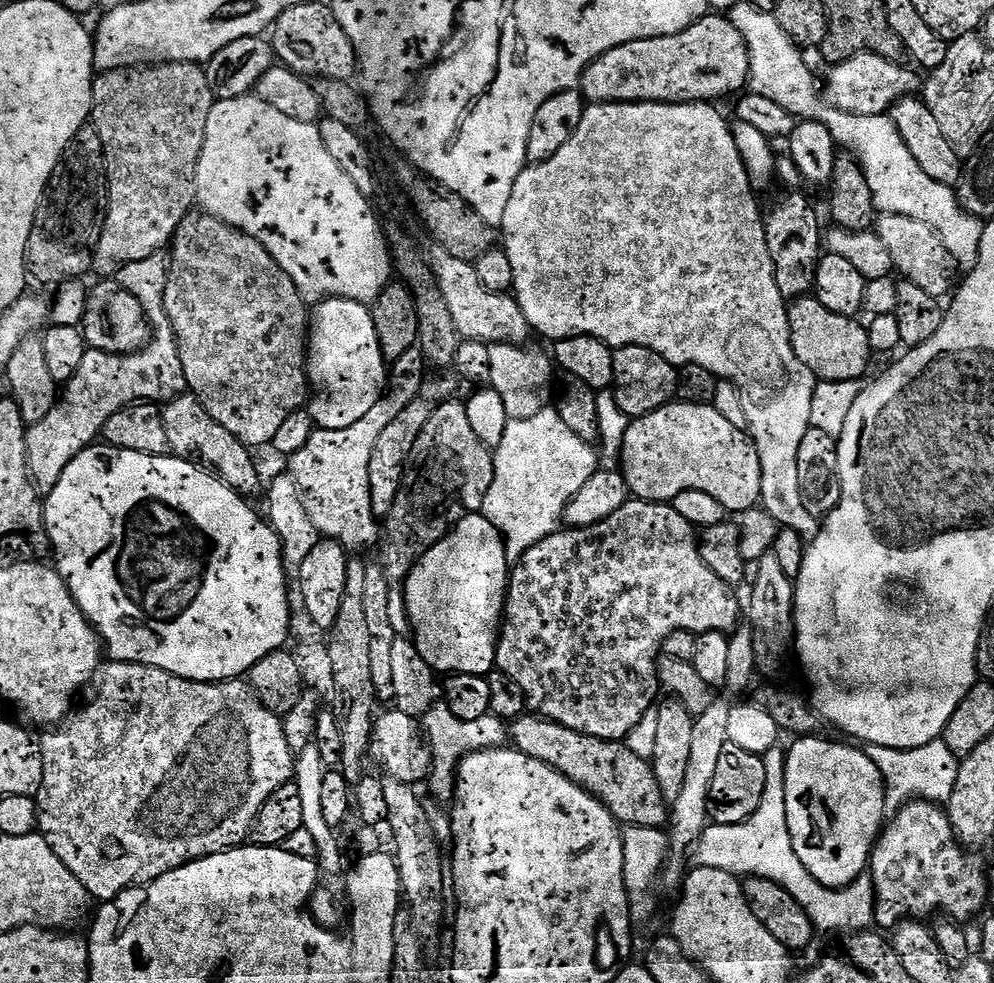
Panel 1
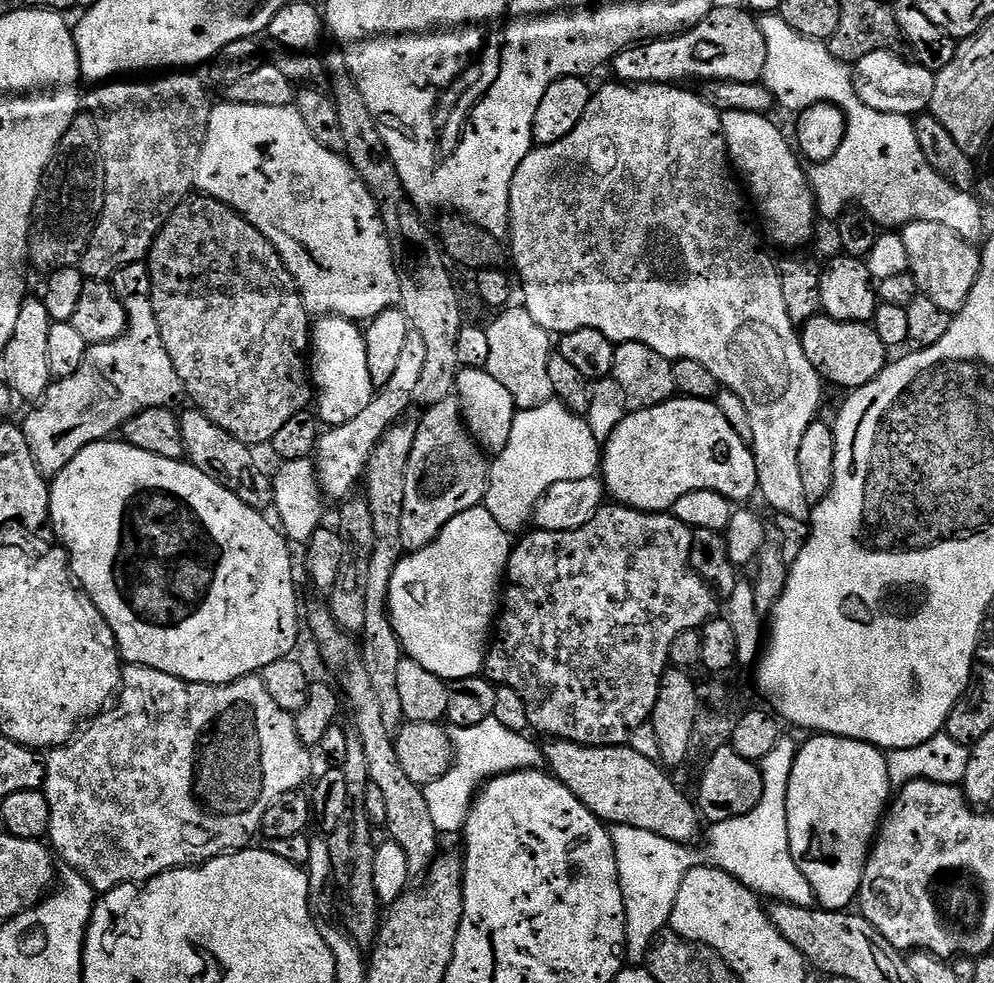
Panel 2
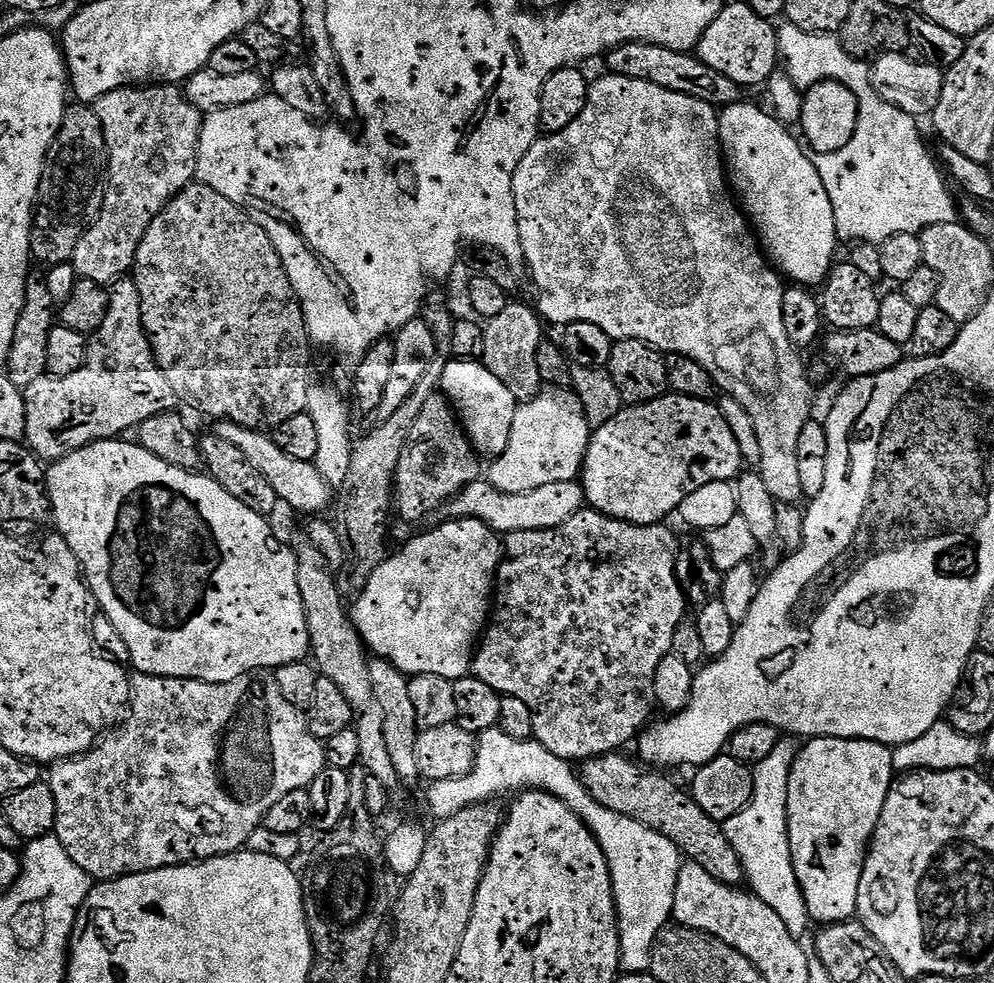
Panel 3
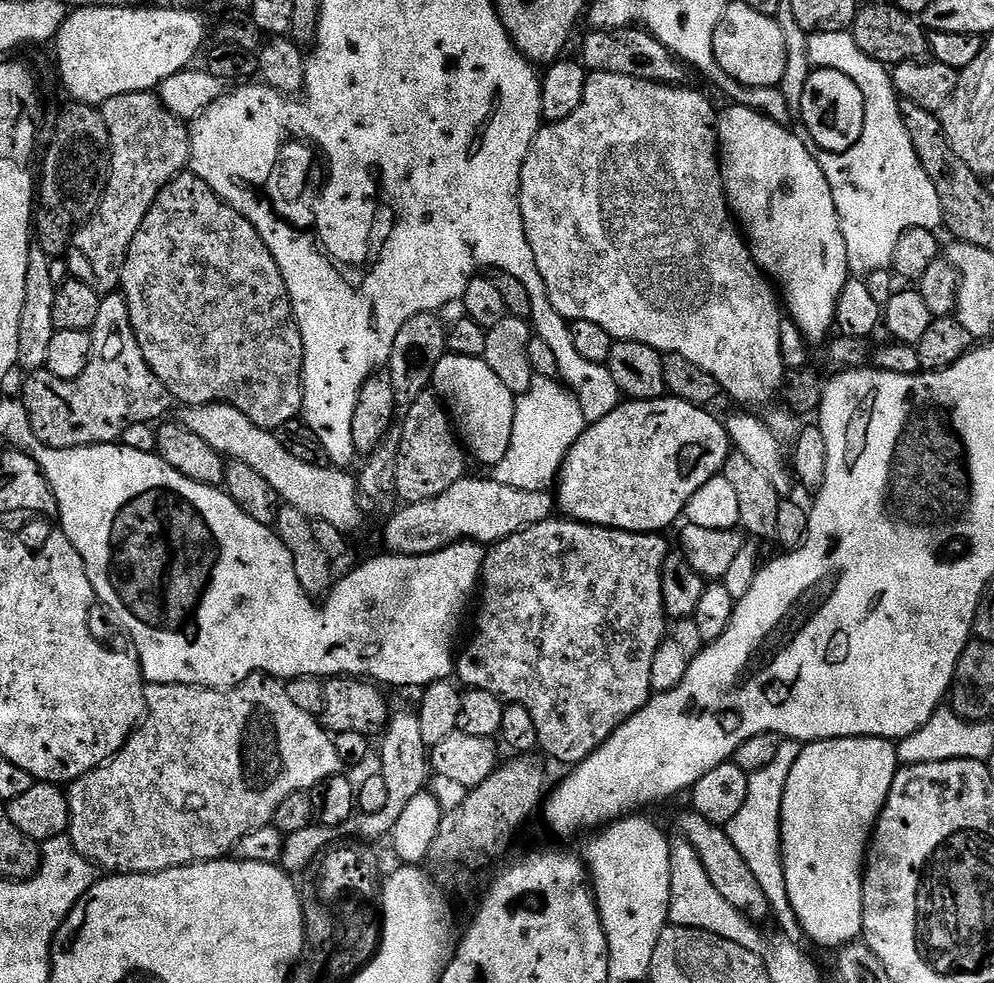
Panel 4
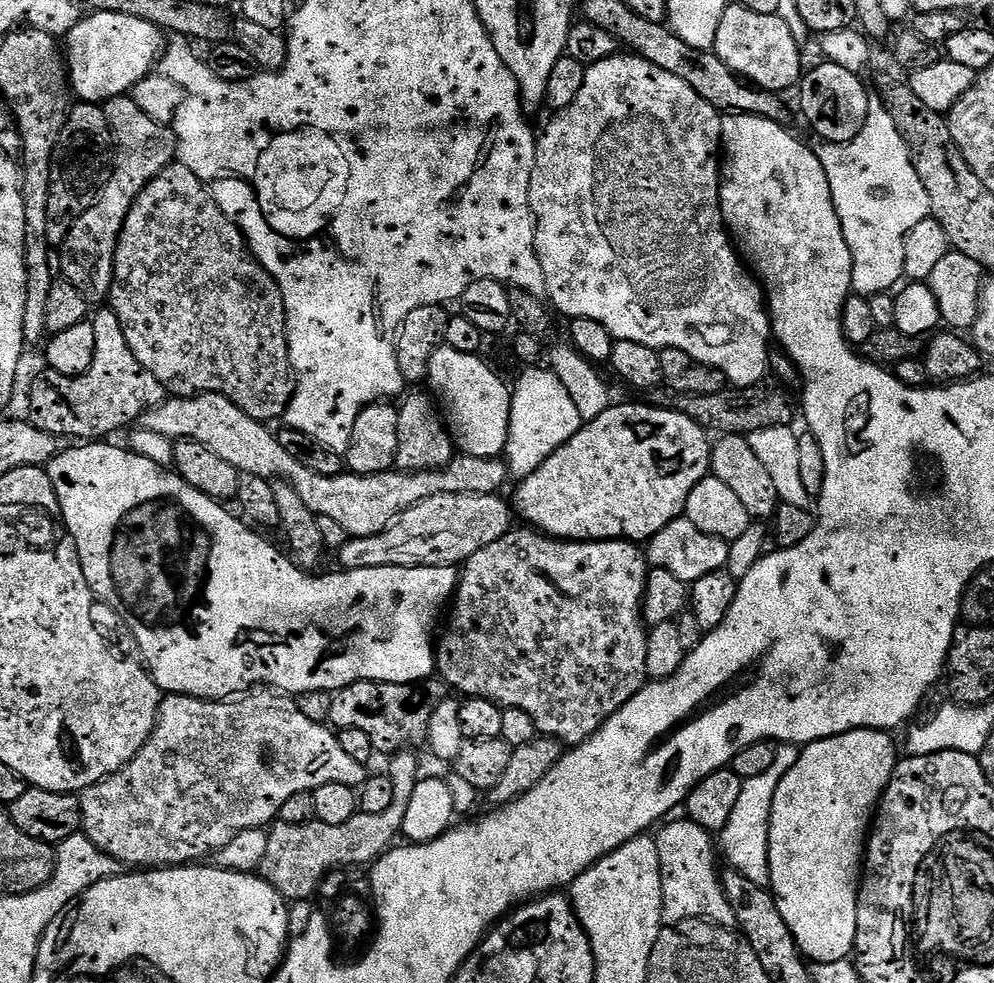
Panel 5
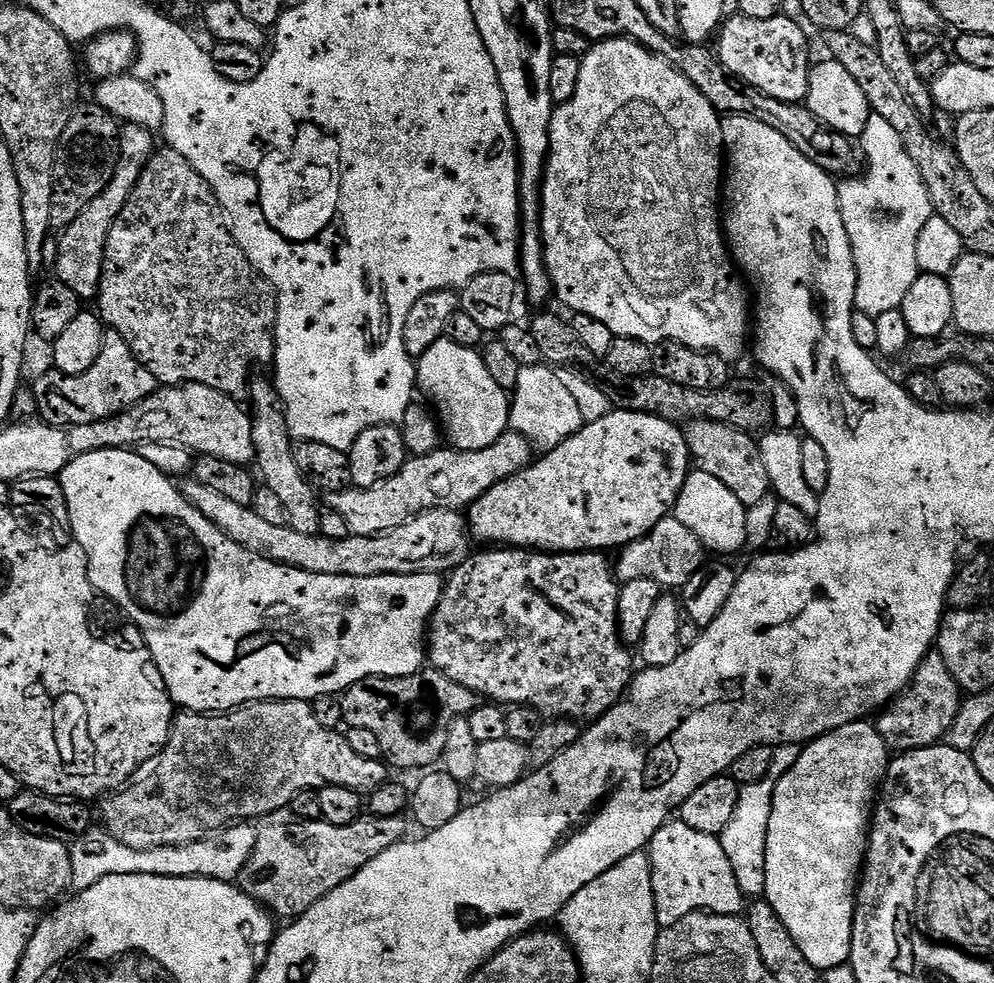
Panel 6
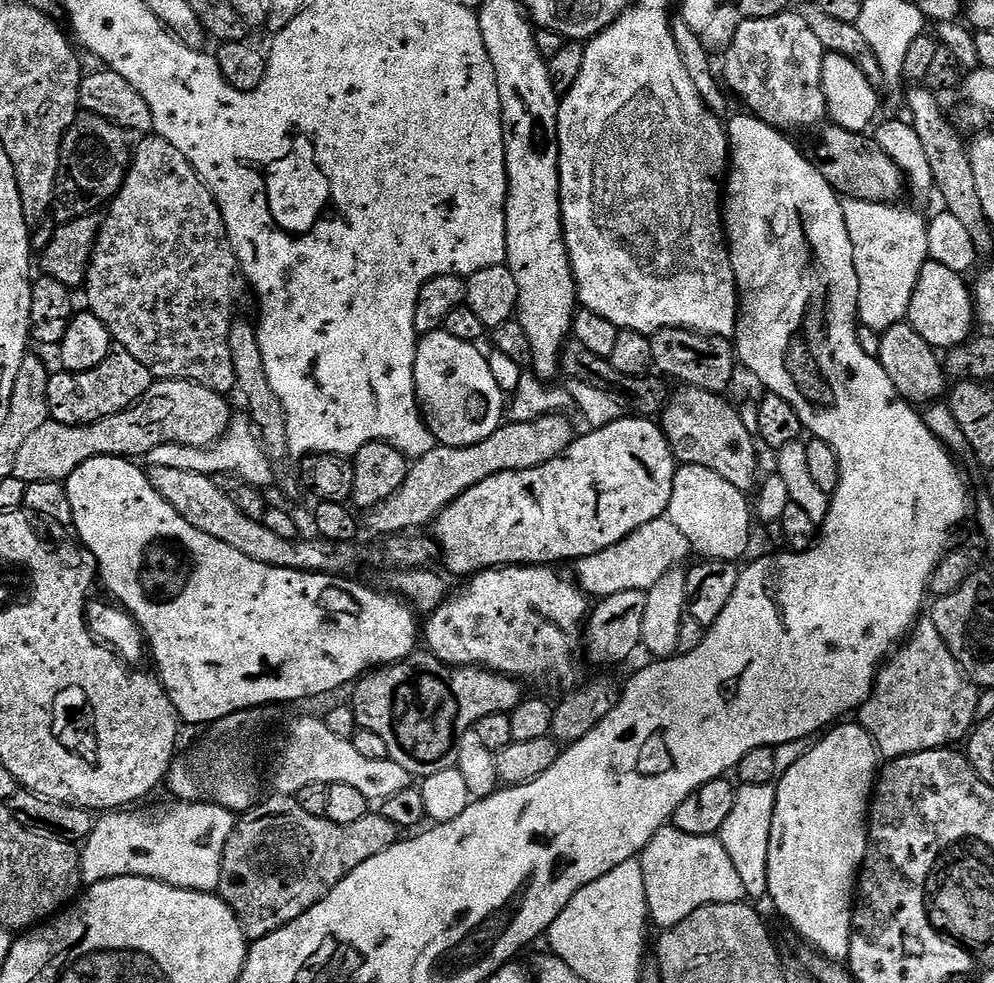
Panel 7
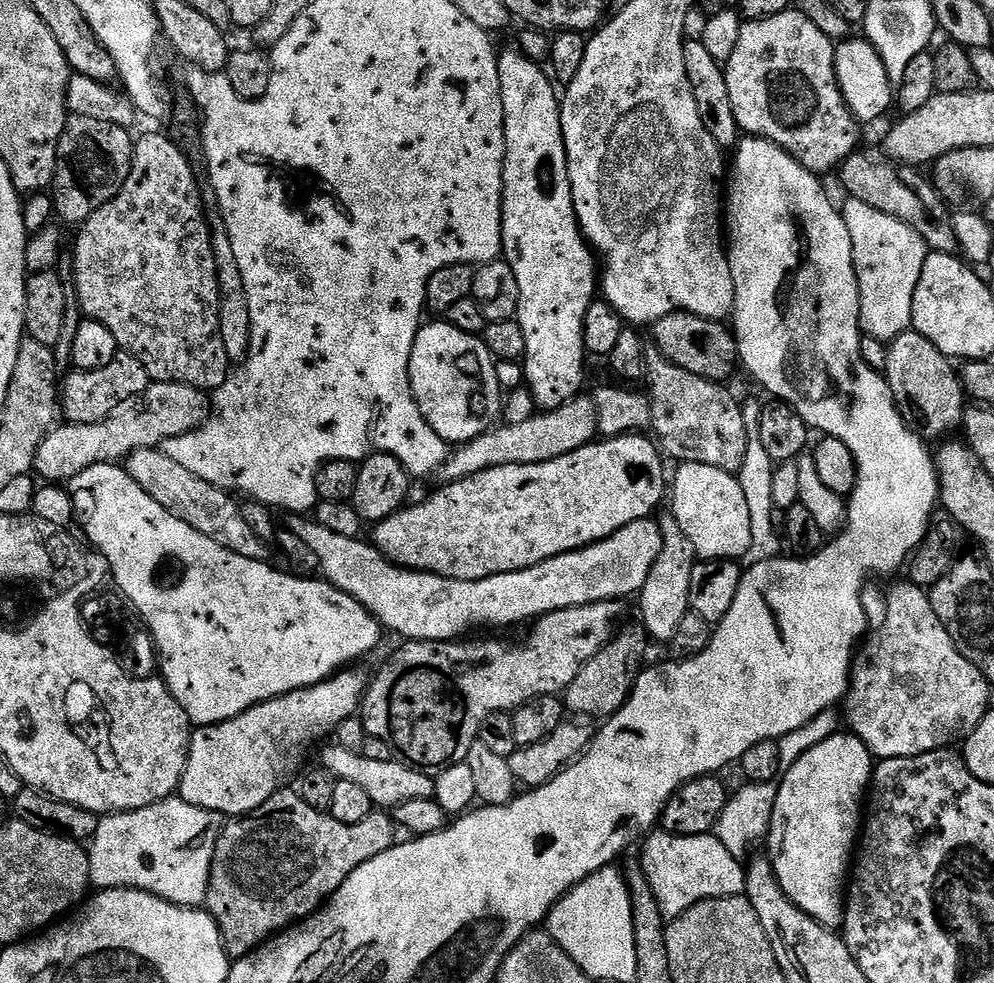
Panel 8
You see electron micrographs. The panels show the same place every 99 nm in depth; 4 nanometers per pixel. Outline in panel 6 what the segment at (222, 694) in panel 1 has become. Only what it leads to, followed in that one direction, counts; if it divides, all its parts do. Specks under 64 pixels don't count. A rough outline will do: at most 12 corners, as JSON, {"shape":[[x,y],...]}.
{"shape":[[307,700],[184,710],[109,795],[131,848],[198,842],[328,784],[362,758]]}

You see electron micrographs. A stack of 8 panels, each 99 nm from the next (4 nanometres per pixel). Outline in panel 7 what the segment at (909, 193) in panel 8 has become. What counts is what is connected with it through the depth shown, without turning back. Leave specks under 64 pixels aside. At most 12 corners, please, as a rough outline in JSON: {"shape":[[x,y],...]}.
{"shape":[[825,123],[810,156],[844,200],[896,204],[901,165],[863,132]]}

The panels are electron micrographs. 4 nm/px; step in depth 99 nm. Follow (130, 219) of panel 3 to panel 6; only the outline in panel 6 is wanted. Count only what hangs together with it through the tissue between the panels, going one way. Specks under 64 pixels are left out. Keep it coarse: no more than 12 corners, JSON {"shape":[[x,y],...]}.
{"shape":[[120,129],[114,179],[59,233],[56,276],[100,294],[106,238],[158,140]]}

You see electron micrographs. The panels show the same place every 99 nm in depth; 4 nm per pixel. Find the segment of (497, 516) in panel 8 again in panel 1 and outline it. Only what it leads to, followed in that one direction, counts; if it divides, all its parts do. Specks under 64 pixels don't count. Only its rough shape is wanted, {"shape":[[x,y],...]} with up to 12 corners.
{"shape":[[711,404],[635,417],[619,467],[637,500],[761,503],[756,445]]}

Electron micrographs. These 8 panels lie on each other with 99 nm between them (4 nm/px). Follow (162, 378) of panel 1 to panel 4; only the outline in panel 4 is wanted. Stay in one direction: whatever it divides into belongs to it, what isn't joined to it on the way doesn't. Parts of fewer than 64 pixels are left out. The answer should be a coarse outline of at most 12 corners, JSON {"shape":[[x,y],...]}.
{"shape":[[123,295],[96,307],[77,380],[41,370],[22,401],[38,442],[115,444],[174,404]]}

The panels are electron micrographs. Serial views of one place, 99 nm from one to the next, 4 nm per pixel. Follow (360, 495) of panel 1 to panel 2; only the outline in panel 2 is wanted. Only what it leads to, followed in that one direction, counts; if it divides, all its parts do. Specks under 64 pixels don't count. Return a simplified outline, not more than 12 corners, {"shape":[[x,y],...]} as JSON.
{"shape":[[409,331],[397,369],[358,418],[321,435],[319,481],[357,491],[374,446],[413,405],[425,343]]}

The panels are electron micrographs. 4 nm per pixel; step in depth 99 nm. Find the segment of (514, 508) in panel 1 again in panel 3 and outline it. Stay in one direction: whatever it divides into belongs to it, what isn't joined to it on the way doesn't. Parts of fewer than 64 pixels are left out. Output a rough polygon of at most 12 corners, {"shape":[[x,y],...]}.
{"shape":[[571,388],[514,414],[486,479],[527,494],[581,475],[593,429]]}

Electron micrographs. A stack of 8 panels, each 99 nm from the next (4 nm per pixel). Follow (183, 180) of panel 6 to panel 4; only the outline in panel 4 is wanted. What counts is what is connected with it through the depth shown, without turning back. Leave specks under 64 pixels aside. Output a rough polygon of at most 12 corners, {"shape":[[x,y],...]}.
{"shape":[[191,170],[119,291],[173,401],[269,430],[304,347],[274,254]]}

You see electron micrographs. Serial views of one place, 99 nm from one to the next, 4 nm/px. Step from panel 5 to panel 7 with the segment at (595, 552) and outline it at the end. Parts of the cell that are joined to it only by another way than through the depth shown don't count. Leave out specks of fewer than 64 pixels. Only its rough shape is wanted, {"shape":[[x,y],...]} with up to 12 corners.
{"shape":[[546,564],[476,573],[422,628],[453,668],[575,689],[590,597]]}

